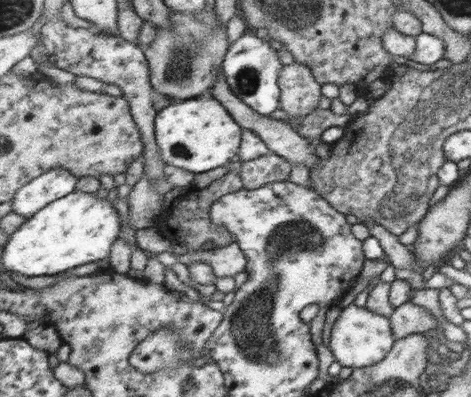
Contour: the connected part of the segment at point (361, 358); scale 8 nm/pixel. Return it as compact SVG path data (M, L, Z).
M351 303L342 308L341 314L334 322L328 348L342 367L351 367L355 370L380 363L395 344L397 338L392 332L388 317L374 313L366 305L358 307Z

